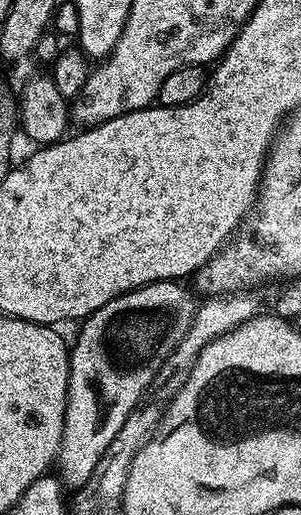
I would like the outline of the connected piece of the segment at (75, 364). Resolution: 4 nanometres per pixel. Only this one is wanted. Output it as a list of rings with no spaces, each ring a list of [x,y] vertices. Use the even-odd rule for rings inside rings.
[[[159,280],[156,284],[147,284],[133,292],[126,292],[116,300],[110,300],[105,306],[101,306],[101,310],[82,321],[83,329],[80,330],[75,344],[73,340],[65,426],[57,457],[59,476],[72,490],[78,490],[86,484],[97,462],[101,462],[101,454],[109,450],[109,442],[117,438],[117,430],[125,426],[129,410],[137,406],[139,399],[155,383],[157,370],[161,370],[165,358],[169,358],[169,354],[179,345],[181,338],[185,338],[197,306],[195,302],[191,302],[190,296],[181,285],[182,283],[174,280]]]

